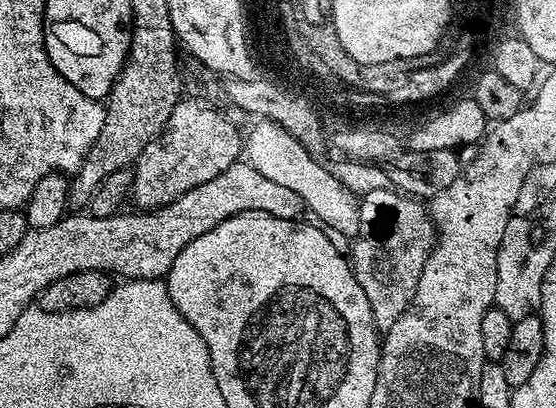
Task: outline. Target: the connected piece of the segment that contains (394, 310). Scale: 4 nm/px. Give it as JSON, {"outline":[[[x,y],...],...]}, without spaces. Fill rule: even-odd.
{"outline":[[[387,189],[373,190],[364,195],[363,202],[366,207],[374,206],[375,209],[389,214],[389,227],[374,238],[362,237],[352,247],[351,253],[353,275],[359,280],[371,304],[371,312],[378,327],[387,331],[412,304],[419,276],[439,241],[439,235],[424,201]]]}

